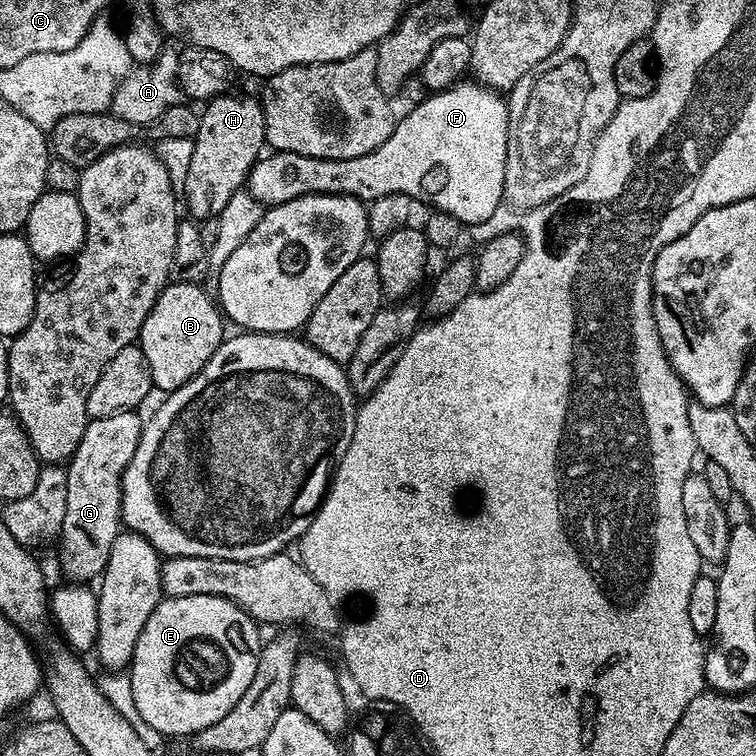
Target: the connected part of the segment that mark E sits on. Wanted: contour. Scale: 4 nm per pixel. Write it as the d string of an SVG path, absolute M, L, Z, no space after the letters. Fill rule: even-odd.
M190 594L190 598L170 596L161 599L160 604L154 610L154 614L150 614L146 626L142 626L142 634L138 634L138 642L134 646L130 665L134 702L138 705L138 714L142 714L142 722L154 726L154 730L158 730L160 735L165 738L171 738L171 736L191 738L195 736L198 730L206 730L206 726L214 726L214 722L218 722L218 718L226 718L226 714L230 714L230 706L234 706L234 702L238 702L238 698L242 698L242 694L246 694L246 686L250 686L250 682L256 673L262 647L260 631L262 631L261 625L253 620L252 615L239 608L234 602L227 600L225 596Z

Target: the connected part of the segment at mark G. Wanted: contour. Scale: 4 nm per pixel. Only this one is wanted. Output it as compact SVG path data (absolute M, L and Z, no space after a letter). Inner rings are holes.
M130 411L110 414L110 418L89 419L78 450L67 461L66 516L58 540L64 543L60 568L69 581L92 582L104 575L110 546L114 546L114 538L122 530L120 483L130 458L134 458L134 450L138 450L142 420L136 415Z

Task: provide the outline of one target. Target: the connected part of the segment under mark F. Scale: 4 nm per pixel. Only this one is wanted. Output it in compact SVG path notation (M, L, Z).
M461 82L455 84L453 88L447 88L445 92L438 92L428 95L421 104L409 107L409 112L397 119L396 128L390 134L390 138L386 138L386 142L382 142L382 146L378 146L378 150L370 150L370 154L362 154L362 158L350 158L349 160L339 160L338 158L310 158L302 154L294 154L293 152L277 152L261 155L256 164L248 172L246 181L246 190L254 198L258 198L260 203L265 206L275 206L277 204L285 204L294 198L302 198L303 196L354 196L358 200L371 202L382 198L382 194L406 194L414 202L420 200L424 204L429 204L429 209L445 212L454 218L460 220L461 225L479 226L482 222L493 219L497 215L496 207L502 204L504 200L504 183L506 182L506 146L508 145L508 102L501 93L494 92L490 88L485 88L483 84L475 82Z

